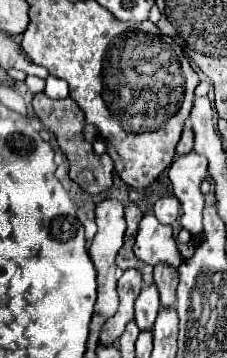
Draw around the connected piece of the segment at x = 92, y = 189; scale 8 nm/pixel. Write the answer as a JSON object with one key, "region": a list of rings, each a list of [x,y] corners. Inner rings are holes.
{"region":[[[44,93],[34,95],[32,99],[32,107],[34,113],[38,115],[38,119],[42,121],[42,125],[54,133],[60,149],[64,151],[64,155],[70,161],[70,179],[74,183],[78,183],[86,193],[90,195],[100,195],[102,191],[108,191],[114,183],[114,161],[108,155],[96,155],[92,145],[84,139],[82,129],[84,129],[84,113],[82,109],[68,97],[68,99],[50,99]]]}

